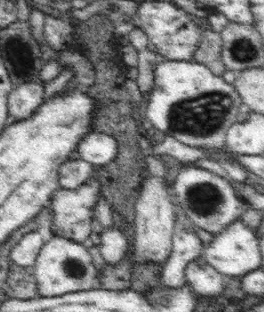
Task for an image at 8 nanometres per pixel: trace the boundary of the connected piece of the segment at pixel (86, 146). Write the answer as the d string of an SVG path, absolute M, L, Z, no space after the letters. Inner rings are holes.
M91 131L81 138L76 150L83 161L94 167L105 167L117 157L118 145L114 137Z

